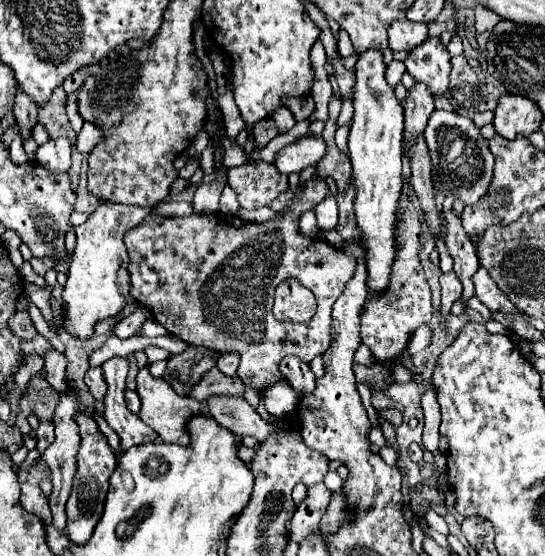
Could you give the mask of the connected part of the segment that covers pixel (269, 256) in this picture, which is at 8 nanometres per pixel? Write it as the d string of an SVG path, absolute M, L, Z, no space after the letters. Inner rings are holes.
M310 178L308 182L304 184L298 184L298 190L290 202L290 206L286 206L284 210L280 210L280 214L272 220L266 220L266 222L260 222L260 224L254 224L254 222L246 222L238 216L232 216L232 214L222 214L222 212L216 212L216 214L190 214L190 216L182 216L182 218L166 218L166 216L146 216L136 228L128 230L124 234L124 244L128 248L128 256L130 256L130 262L128 262L128 274L130 274L130 294L136 298L138 304L146 306L152 314L152 318L156 322L160 322L172 336L192 344L192 346L204 346L204 348L210 348L218 354L226 354L226 352L236 352L240 356L240 366L238 366L238 376L240 380L248 386L248 388L256 388L256 390L268 390L270 386L274 386L276 382L288 382L288 378L280 372L278 364L284 356L288 354L294 354L298 356L302 362L312 362L316 356L322 356L328 346L330 346L330 340L332 340L332 332L330 332L330 324L332 324L332 304L338 300L338 296L344 292L346 288L346 282L354 276L356 272L356 258L340 248L334 248L330 244L326 244L320 236L304 236L300 234L300 228L298 228L298 222L300 222L300 216L310 210L310 208L316 208L328 194L330 186L324 178ZM286 278L296 278L300 284L304 284L318 300L318 310L314 314L314 318L306 324L286 324L286 322L278 322L272 314L272 304L274 304L274 290L278 284L282 284Z

